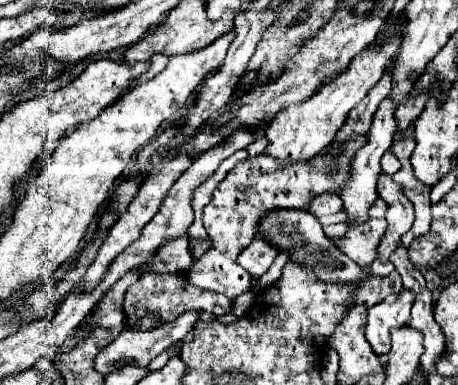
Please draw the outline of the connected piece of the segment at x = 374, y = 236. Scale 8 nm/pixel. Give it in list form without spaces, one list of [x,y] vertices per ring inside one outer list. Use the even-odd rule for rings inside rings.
[[[367,220],[361,226],[349,226],[345,238],[335,240],[335,244],[361,268],[367,268],[377,258],[377,242],[387,230],[385,220]]]

